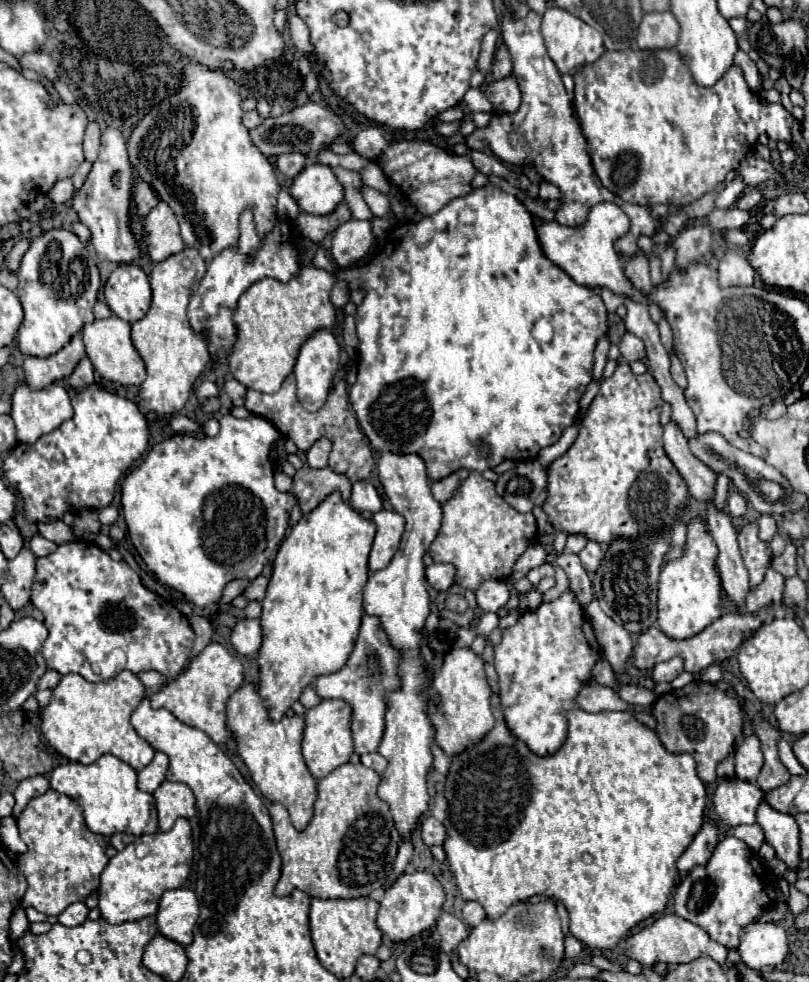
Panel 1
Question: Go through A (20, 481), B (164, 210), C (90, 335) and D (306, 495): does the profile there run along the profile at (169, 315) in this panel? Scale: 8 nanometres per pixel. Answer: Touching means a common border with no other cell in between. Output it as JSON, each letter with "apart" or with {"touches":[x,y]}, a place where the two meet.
{"A":{"touches":[138,407]},"B":{"touches":[171,255]},"C":{"touches":[139,355]},"D":"apart"}

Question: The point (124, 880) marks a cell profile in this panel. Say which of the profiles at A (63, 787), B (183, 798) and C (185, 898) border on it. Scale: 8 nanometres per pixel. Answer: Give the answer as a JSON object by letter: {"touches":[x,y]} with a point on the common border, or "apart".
{"A":{"touches":[148,833]},"B":{"touches":[173,824]},"C":{"touches":[163,893]}}

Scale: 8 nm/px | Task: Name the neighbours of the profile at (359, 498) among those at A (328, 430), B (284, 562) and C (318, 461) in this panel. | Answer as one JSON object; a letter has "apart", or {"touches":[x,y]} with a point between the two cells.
{"A":{"touches":[361,479]},"B":{"touches":[353,508]},"C":"apart"}

